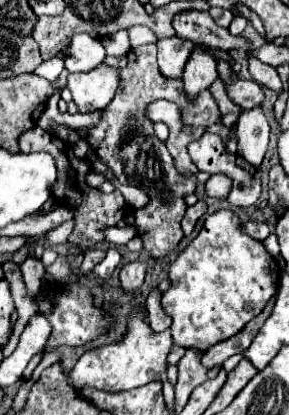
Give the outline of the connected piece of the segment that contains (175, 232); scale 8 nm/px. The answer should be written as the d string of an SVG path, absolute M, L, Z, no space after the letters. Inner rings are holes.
M141 45L127 53L127 65L121 69L121 85L117 89L117 95L105 107L101 123L89 131L89 145L103 161L107 161L119 183L133 185L149 193L149 203L141 209L133 209L133 225L137 229L137 237L141 237L143 241L143 249L151 257L165 257L183 239L181 219L187 211L185 195L195 193L195 183L191 177L185 177L175 169L165 143L155 137L153 123L145 117L147 103L155 99L178 103L186 125L202 125L208 128L217 123L221 115L211 91L205 91L201 93L201 97L197 97L197 101L191 101L189 97L185 97L181 79L167 79L159 73L155 45Z

